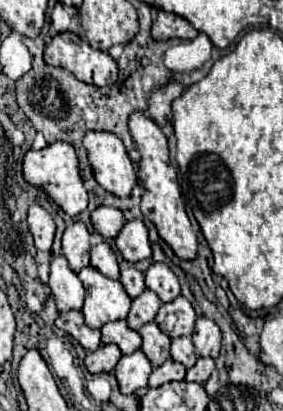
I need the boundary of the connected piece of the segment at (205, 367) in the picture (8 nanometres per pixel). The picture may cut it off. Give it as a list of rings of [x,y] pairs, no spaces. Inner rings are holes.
[[[198,359],[196,365],[192,369],[186,371],[186,379],[184,381],[194,381],[194,383],[200,383],[204,385],[206,379],[212,375],[214,371],[214,359]]]

